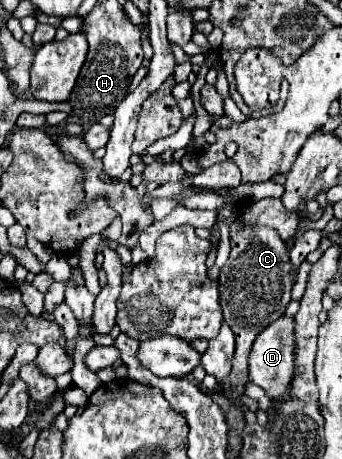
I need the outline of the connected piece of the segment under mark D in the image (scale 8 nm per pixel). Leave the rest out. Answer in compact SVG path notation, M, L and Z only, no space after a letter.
M282 317L266 327L252 345L250 351L250 381L266 391L270 399L282 397L290 389L294 375L294 317Z

